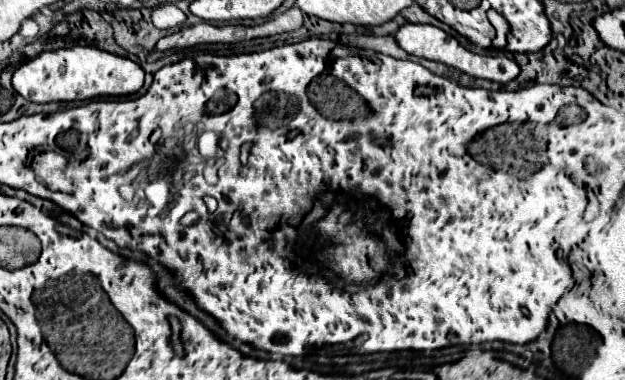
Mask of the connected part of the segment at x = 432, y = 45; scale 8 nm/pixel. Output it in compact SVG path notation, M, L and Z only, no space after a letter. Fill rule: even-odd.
M404 24L396 32L396 42L400 44L400 48L404 48L412 56L442 62L442 64L452 66L452 68L468 74L468 76L474 76L474 78L484 78L484 80L506 84L520 74L520 66L514 60L510 60L506 56L478 56L478 54L472 54L466 48L462 48L456 42L456 38L450 38L444 30L440 30L436 26L430 26L430 24Z

